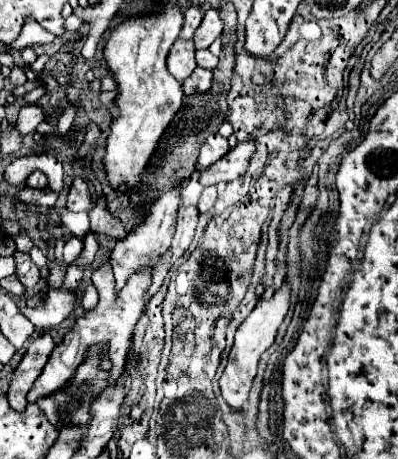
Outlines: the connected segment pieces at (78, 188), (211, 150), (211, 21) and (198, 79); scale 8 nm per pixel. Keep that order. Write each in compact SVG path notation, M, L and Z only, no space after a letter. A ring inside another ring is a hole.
M75 177L75 185L71 185L69 199L67 199L67 209L69 211L91 211L93 209L93 199L87 187L87 181L83 177Z
M219 133L215 135L209 135L207 141L203 143L201 147L201 153L199 153L199 161L197 161L197 169L207 169L211 167L213 163L217 163L219 159L223 159L229 151L229 143L225 137L221 137Z
M209 9L199 25L199 29L195 31L193 43L197 49L207 49L223 31L223 21L219 19L219 11L217 9Z
M197 67L197 69L193 71L193 75L183 83L183 91L185 91L185 95L193 95L193 93L209 91L211 81L213 81L213 73L207 71L207 69Z

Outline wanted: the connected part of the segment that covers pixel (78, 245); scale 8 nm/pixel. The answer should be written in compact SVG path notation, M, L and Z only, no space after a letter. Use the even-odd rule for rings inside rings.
M71 238L68 240L63 249L63 258L65 262L70 265L73 260L81 253L83 249L83 241L78 238Z

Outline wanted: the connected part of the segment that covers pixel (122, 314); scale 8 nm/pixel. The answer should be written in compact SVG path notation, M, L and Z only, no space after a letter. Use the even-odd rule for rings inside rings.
M107 263L93 271L91 281L99 291L97 307L93 311L87 311L81 319L77 319L73 331L67 333L63 337L63 343L53 349L43 373L37 377L33 389L27 393L29 403L35 403L39 397L49 395L49 391L57 391L63 383L67 383L67 379L71 379L71 375L75 373L75 367L79 367L83 363L85 349L89 345L95 345L101 341L109 341L109 357L113 361L111 377L119 377L119 373L123 373L123 365L125 365L125 359L127 359L129 349L131 349L131 335L133 335L135 323L139 321L141 313L145 311L145 291L151 285L151 267L135 273L127 281L127 285L121 289L119 295L115 295L115 279L113 279L113 271Z

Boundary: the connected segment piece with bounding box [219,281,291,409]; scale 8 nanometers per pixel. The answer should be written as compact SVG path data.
M285 281L269 299L261 299L257 303L257 307L251 311L251 315L239 325L239 329L235 333L235 343L231 347L231 353L229 353L229 363L227 363L227 367L219 379L221 395L231 407L241 409L245 405L245 401L249 397L251 383L253 383L255 373L257 373L259 357L273 345L275 333L277 333L279 325L283 323L289 307L291 307L291 287L289 287L289 281Z

